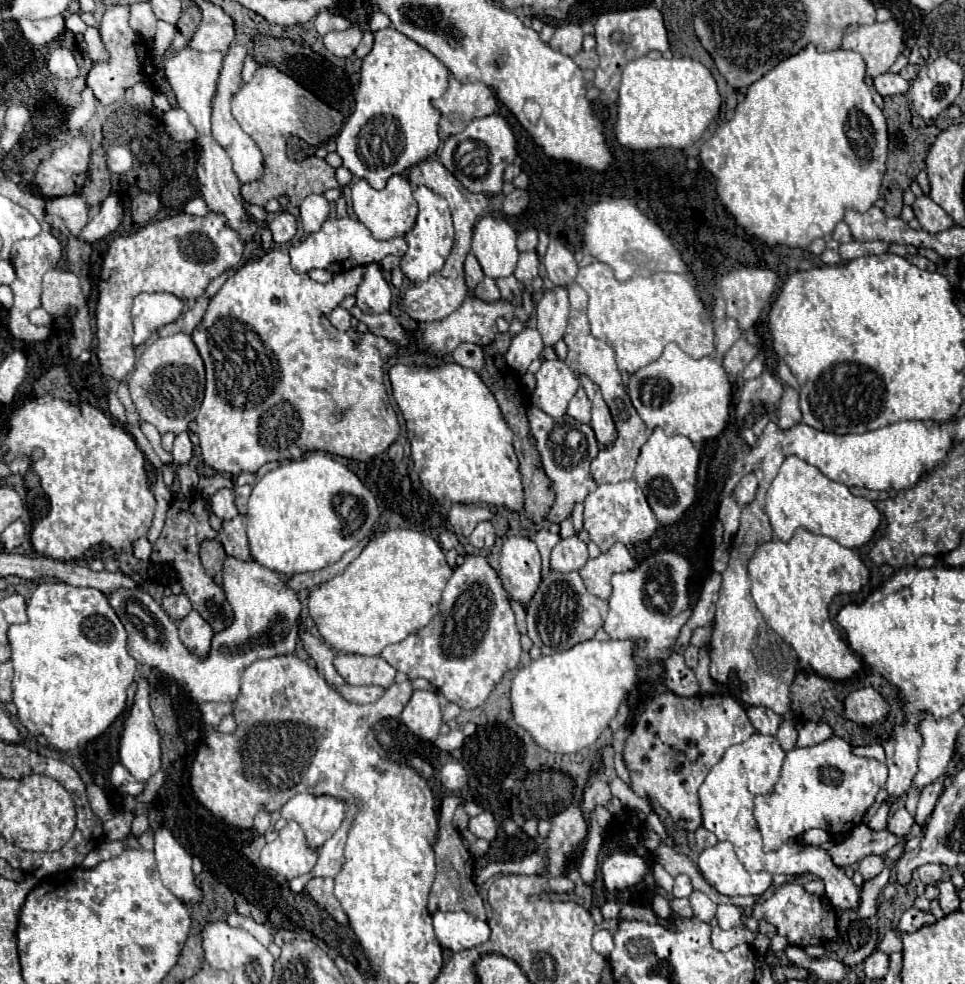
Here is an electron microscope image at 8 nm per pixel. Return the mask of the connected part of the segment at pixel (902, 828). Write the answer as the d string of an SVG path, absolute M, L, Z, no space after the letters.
M904 806L894 810L892 816L888 818L888 830L896 836L908 836L912 832L912 826L914 826L914 818L908 814Z

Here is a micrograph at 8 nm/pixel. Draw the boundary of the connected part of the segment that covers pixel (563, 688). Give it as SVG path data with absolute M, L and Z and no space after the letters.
M592 638L572 646L566 652L556 652L556 654L540 656L538 660L532 660L528 666L520 668L512 680L514 720L522 728L526 728L542 748L550 752L572 754L586 746L592 746L598 740L598 736L608 728L608 724L618 712L618 706L624 702L630 690L636 688L638 682L642 682L640 670L644 668L636 666L636 658L634 658L634 650L638 646L642 646L642 642L634 642L634 640L600 642Z

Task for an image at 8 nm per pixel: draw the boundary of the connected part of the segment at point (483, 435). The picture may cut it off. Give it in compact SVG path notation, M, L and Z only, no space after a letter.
M456 362L438 368L422 368L416 364L394 364L390 368L392 394L406 420L408 440L412 444L414 470L420 474L422 486L438 500L458 504L500 504L510 510L520 510L524 504L518 458L512 446L512 430L502 418L498 402L488 386L472 368L462 368Z

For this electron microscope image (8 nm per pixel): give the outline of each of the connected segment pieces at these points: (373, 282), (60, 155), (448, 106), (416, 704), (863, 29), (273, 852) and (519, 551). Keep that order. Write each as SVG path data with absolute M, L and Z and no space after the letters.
M372 262L372 264L364 266L364 278L356 292L356 306L364 314L380 314L380 312L390 310L391 302L390 284L386 282L386 278L382 274L380 264Z
M78 136L66 146L54 150L54 154L42 162L40 172L34 178L40 192L48 198L76 194L86 182L90 160L90 136Z
M450 74L448 90L438 98L438 102L434 102L434 108L442 114L440 132L444 136L452 136L462 132L474 118L496 112L496 98L482 82L462 84Z
M414 690L410 702L402 710L402 722L416 736L424 740L436 740L442 724L440 700L436 690Z
M892 18L888 22L874 22L870 26L848 26L842 48L862 54L866 60L866 74L876 78L896 62L904 50L902 26Z
M289 821L280 830L278 838L268 842L260 852L260 862L284 880L308 874L316 866L316 860L318 850L310 850L310 846L306 846L306 836L293 821Z
M508 536L500 550L500 578L512 600L526 606L540 584L540 554L524 536Z

